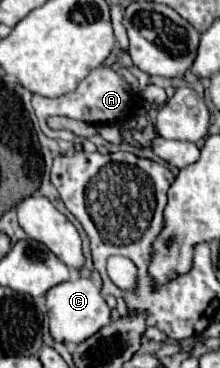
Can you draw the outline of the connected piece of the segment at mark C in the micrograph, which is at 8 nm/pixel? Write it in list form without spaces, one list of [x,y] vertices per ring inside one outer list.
[[[75,278],[53,286],[47,294],[47,316],[49,316],[49,330],[55,342],[63,344],[79,344],[99,332],[103,326],[111,322],[111,310],[101,296],[99,288],[89,278]]]

